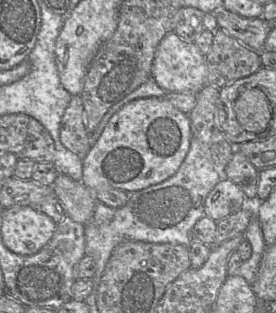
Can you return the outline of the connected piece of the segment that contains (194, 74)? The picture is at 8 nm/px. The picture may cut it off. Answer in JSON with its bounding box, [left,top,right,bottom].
[151,32,207,93]

